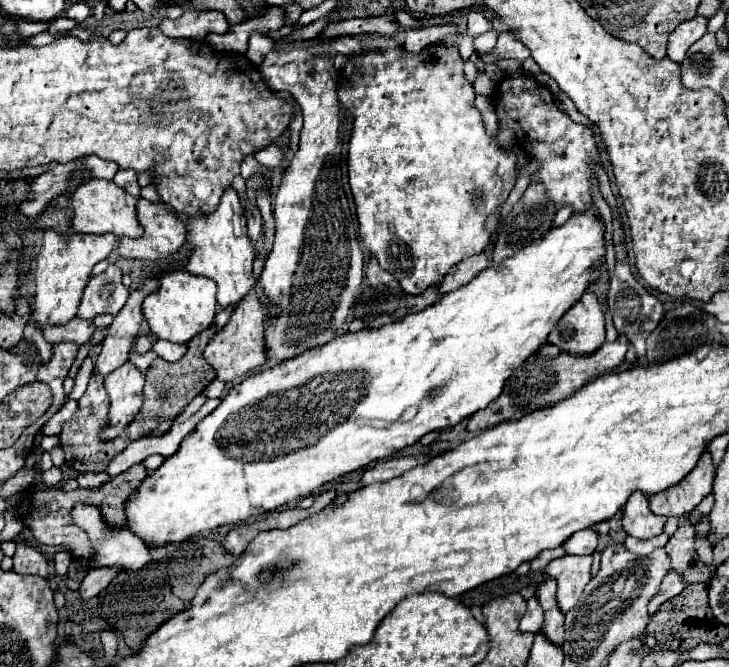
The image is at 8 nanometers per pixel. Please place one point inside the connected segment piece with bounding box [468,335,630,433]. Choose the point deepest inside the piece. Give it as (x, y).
(551, 375)

